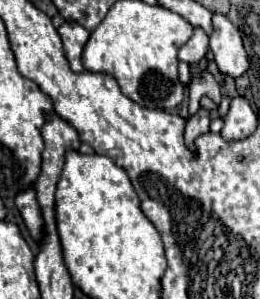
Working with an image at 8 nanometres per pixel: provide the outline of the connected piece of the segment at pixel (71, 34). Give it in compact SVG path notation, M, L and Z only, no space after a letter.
M67 21L63 23L59 29L59 35L61 35L61 41L63 41L63 49L65 49L65 57L71 65L71 69L75 73L83 71L83 65L81 65L81 53L83 53L83 47L89 39L89 31L83 29L79 23L75 21Z

